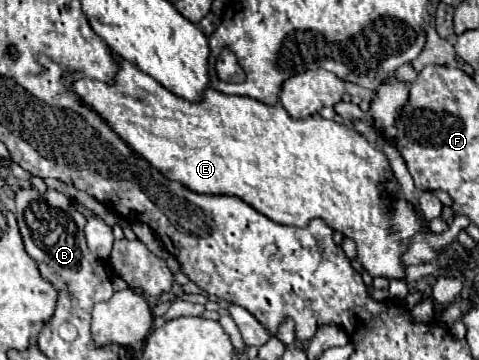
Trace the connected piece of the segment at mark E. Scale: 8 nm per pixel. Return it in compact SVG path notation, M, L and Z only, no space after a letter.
M116 55L116 59L120 63L120 71L114 85L80 79L74 83L74 91L164 177L180 181L196 193L236 195L280 225L304 227L310 219L322 217L334 231L340 231L356 241L358 261L372 277L398 281L406 279L402 255L408 251L412 237L426 229L426 219L422 217L418 205L402 197L400 183L394 177L388 157L376 145L368 143L356 129L322 119L320 115L292 119L280 103L266 105L252 97L224 95L214 89L206 91L202 103L190 103L164 89L158 81L122 57Z

